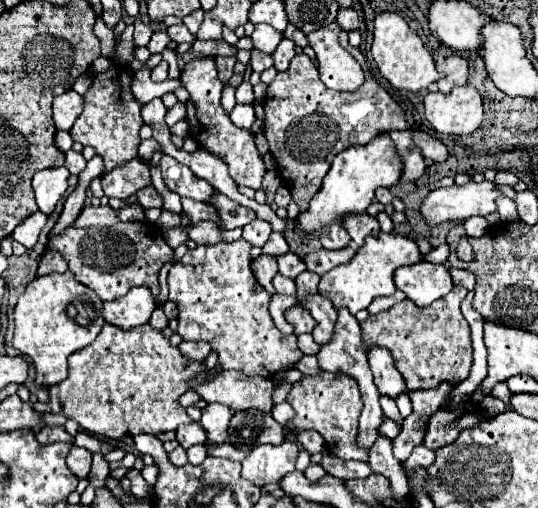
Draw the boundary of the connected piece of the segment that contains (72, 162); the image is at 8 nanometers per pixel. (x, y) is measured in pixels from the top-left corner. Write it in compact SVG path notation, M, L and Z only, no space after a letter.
M70 149L70 151L66 151L66 163L64 163L64 167L66 167L70 173L78 175L78 173L86 167L86 159L84 159L82 153Z

